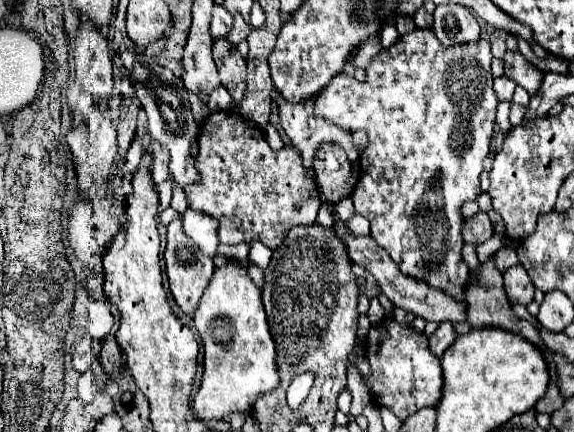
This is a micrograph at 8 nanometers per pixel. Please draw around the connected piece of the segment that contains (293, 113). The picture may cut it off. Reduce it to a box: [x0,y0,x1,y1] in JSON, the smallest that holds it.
[277,95,359,169]

